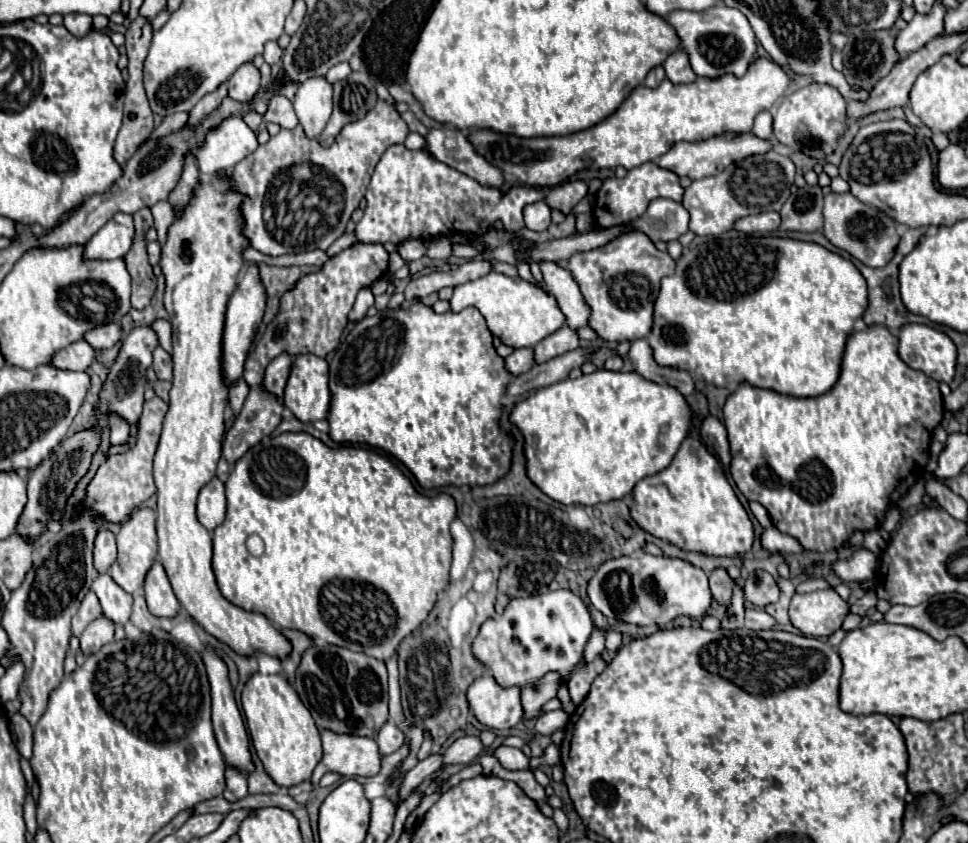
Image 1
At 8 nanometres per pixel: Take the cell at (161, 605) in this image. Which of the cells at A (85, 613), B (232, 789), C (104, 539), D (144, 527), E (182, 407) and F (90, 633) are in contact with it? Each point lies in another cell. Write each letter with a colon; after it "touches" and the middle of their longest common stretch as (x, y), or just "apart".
A: apart
B: apart
C: apart
D: touches (146, 575)
E: touches (170, 584)
F: apart

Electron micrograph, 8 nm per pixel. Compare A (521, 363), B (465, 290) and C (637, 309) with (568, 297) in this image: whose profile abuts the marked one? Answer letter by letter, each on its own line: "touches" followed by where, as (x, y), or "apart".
A: apart
B: touches (559, 307)
C: touches (580, 292)

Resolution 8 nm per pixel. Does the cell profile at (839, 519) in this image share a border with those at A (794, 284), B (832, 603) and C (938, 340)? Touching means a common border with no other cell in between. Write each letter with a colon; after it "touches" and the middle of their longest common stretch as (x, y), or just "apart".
A: touches (807, 396)
B: apart
C: touches (909, 365)

